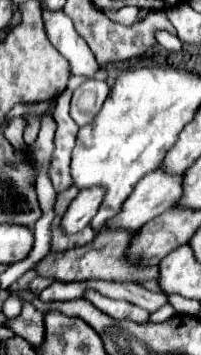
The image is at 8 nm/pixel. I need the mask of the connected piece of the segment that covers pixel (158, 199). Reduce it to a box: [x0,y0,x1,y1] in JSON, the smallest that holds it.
[110,169,184,231]

